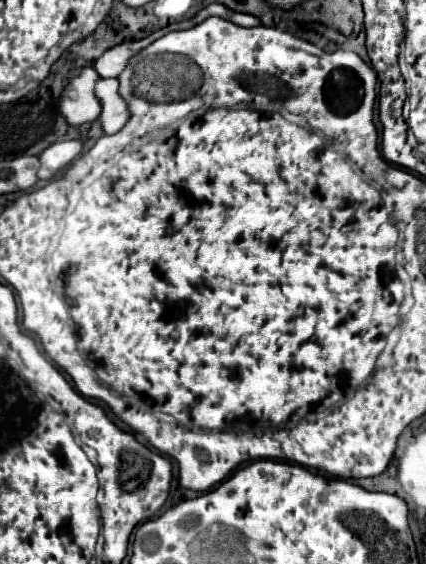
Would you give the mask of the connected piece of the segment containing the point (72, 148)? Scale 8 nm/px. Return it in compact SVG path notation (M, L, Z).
M60 141L46 147L46 151L38 153L40 159L38 179L52 179L56 173L66 169L68 163L80 155L80 151L82 151L80 141Z

